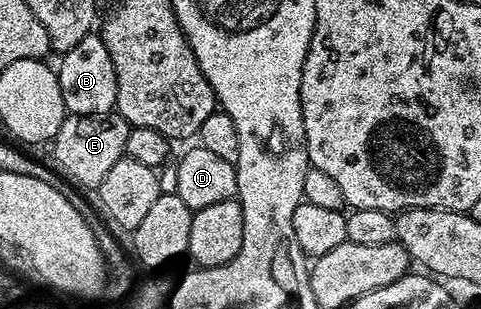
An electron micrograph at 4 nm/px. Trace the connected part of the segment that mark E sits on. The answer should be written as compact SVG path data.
M118 113L109 115L72 115L57 129L53 140L55 147L54 166L66 176L72 184L80 188L97 189L105 181L105 173L117 165L117 161L127 154L127 142L132 126L126 123Z

